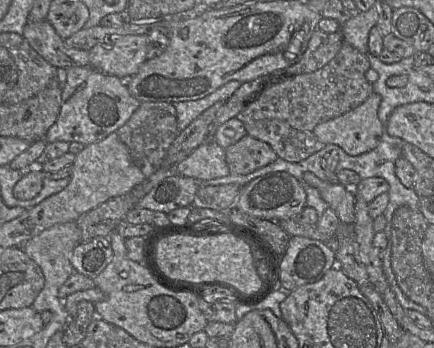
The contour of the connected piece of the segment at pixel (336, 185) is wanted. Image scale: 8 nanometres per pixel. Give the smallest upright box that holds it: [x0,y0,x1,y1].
[304,171,355,226]

